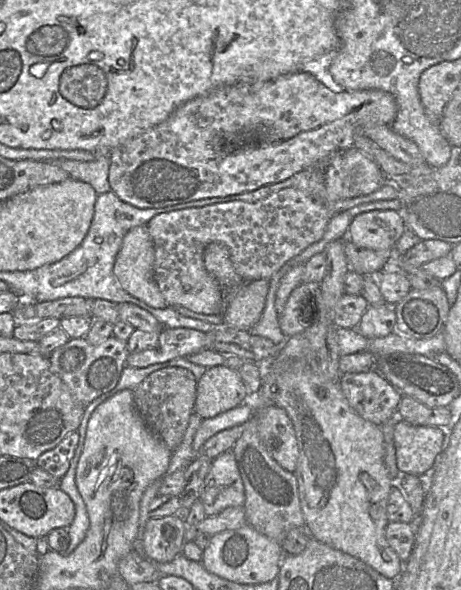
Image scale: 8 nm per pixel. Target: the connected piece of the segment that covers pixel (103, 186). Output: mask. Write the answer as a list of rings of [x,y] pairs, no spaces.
[[[112,151],[107,154],[96,154],[94,160],[89,162],[67,159],[48,160],[45,162],[55,163],[55,165],[68,172],[71,178],[88,183],[100,195],[111,191],[109,168]]]

